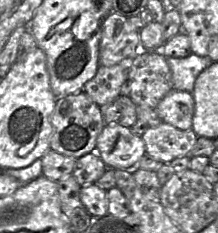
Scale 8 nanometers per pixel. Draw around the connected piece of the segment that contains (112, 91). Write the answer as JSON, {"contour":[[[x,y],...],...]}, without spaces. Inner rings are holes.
{"contour":[[[100,65],[96,75],[84,85],[83,92],[88,94],[98,106],[104,108],[124,93],[127,79],[126,65]]]}

